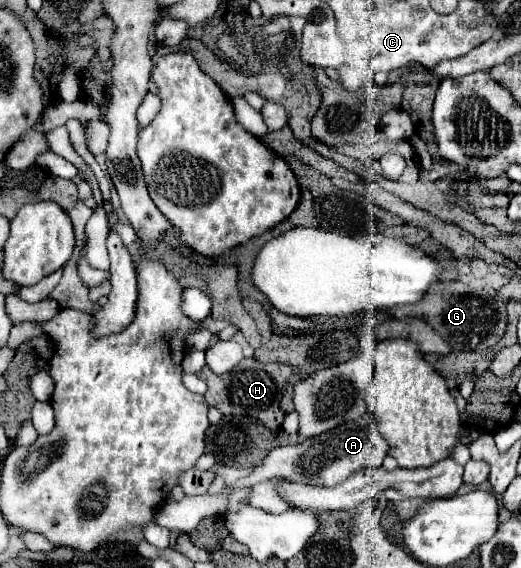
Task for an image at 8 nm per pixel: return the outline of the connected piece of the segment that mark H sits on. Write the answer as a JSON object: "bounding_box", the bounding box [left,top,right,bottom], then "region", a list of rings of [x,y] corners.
{"bounding_box":[198,358,290,430],"region":[[[246,358],[230,374],[216,376],[206,366],[198,374],[208,384],[206,402],[210,406],[218,408],[222,414],[230,414],[230,416],[234,416],[234,414],[252,416],[252,418],[264,422],[266,428],[270,428],[270,430],[278,430],[282,426],[284,412],[280,410],[278,402],[280,402],[280,396],[282,396],[282,390],[286,386],[286,382],[288,382],[288,376],[290,376],[290,368],[288,366],[284,366],[280,362],[264,364],[264,362],[254,360],[254,358]]]}

